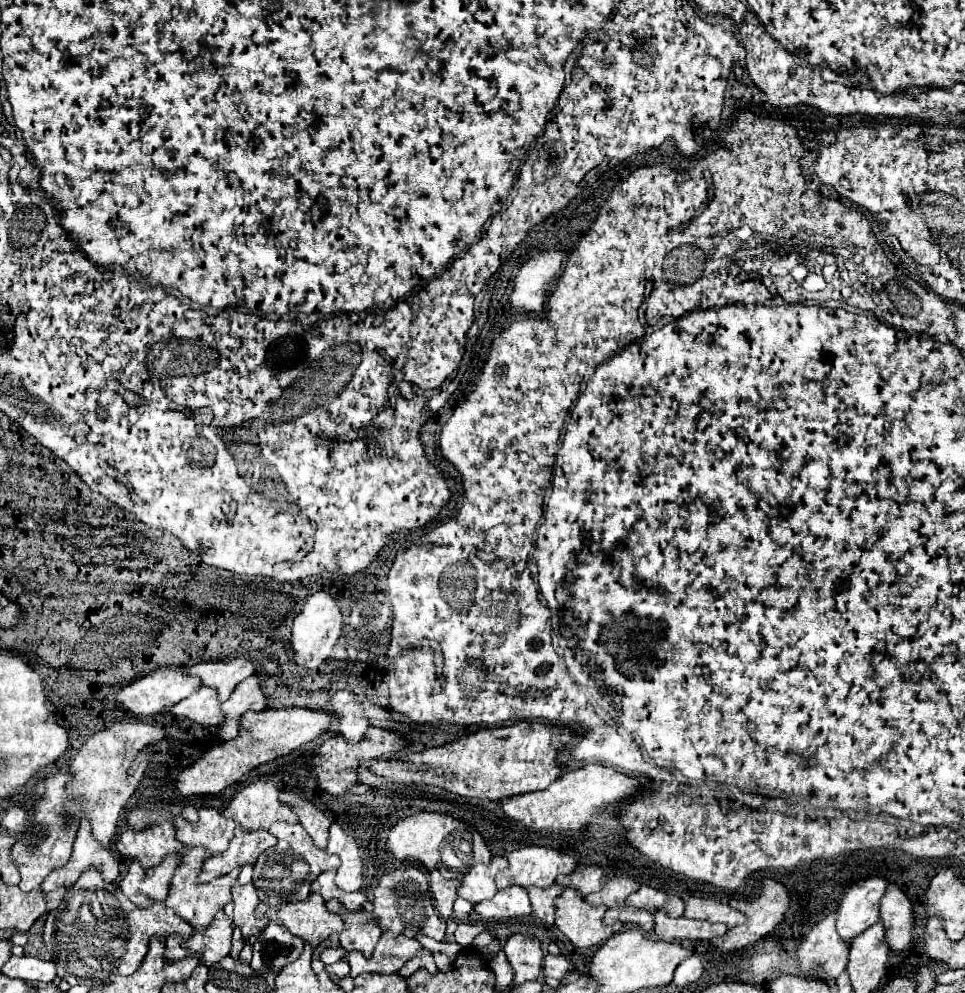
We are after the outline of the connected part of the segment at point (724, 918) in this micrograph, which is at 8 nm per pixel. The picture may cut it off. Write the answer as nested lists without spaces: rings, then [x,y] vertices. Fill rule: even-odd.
[[[690,897],[686,901],[684,917],[706,919],[706,921],[714,921],[714,923],[726,923],[730,927],[740,925],[746,919],[740,911],[732,909],[728,903],[722,903],[718,899],[702,899],[702,897]]]

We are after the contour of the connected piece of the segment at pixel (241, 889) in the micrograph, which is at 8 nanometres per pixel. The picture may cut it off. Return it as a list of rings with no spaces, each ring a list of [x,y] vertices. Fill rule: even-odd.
[[[254,883],[234,885],[232,887],[232,901],[234,901],[234,925],[240,927],[244,939],[256,935],[268,925],[268,919],[258,919],[254,909],[258,905],[258,889]]]

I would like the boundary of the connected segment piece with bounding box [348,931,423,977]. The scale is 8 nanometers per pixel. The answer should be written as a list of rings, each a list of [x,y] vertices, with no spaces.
[[[384,931],[376,949],[374,949],[374,957],[372,959],[364,959],[362,953],[352,951],[348,953],[348,961],[350,961],[350,975],[356,977],[364,971],[368,973],[394,973],[400,971],[402,965],[414,957],[414,953],[423,946],[414,938],[408,938],[402,934],[395,934],[391,931]]]

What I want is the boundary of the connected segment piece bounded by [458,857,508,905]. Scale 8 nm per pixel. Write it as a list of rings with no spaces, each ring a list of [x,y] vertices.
[[[492,857],[490,863],[480,863],[474,865],[462,879],[462,887],[458,889],[458,895],[472,905],[494,897],[496,893],[496,873],[500,869],[508,867],[508,861],[504,857]]]

